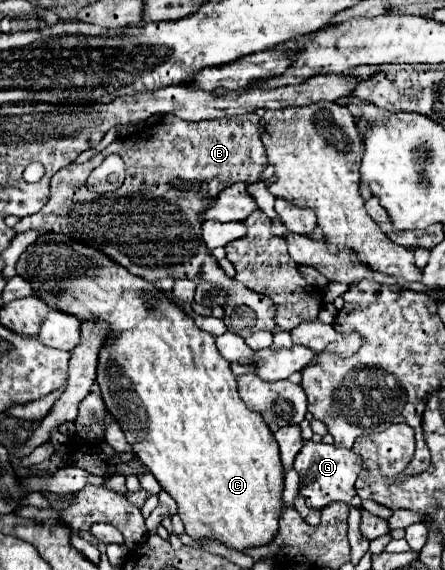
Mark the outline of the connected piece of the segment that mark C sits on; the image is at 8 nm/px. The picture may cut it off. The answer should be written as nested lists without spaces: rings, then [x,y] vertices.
[[[42,234],[36,242],[32,242],[26,252],[22,254],[22,258],[16,264],[18,276],[22,276],[24,280],[28,280],[34,288],[34,296],[38,296],[42,302],[46,302],[50,308],[76,316],[80,318],[80,322],[88,322],[88,320],[98,320],[98,322],[106,322],[110,326],[110,332],[100,348],[100,356],[98,356],[98,368],[96,368],[96,384],[100,386],[102,398],[106,408],[110,410],[110,414],[116,418],[116,422],[122,426],[126,440],[132,444],[134,454],[140,458],[140,462],[154,474],[154,478],[160,482],[162,490],[166,490],[178,504],[178,516],[182,518],[184,526],[186,526],[186,534],[190,534],[194,540],[198,538],[216,538],[224,544],[228,544],[230,548],[236,550],[244,550],[248,546],[262,546],[268,544],[276,532],[278,532],[278,518],[280,518],[280,502],[282,502],[282,490],[284,490],[284,470],[278,458],[278,444],[274,442],[274,436],[270,432],[270,428],[266,426],[266,422],[262,420],[262,416],[254,410],[250,410],[240,394],[238,394],[238,384],[236,384],[236,376],[230,370],[230,362],[226,358],[222,358],[222,354],[216,348],[214,336],[200,330],[194,324],[194,318],[190,314],[186,314],[164,290],[156,288],[152,282],[138,278],[134,274],[130,274],[124,266],[118,266],[110,256],[102,254],[102,250],[94,250],[92,246],[74,242],[74,238],[66,238],[64,234]]]

